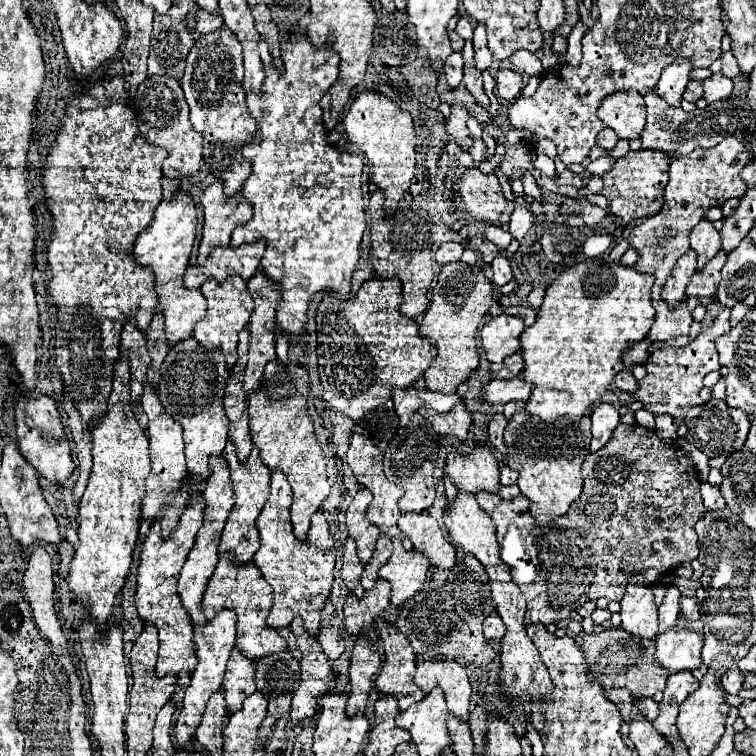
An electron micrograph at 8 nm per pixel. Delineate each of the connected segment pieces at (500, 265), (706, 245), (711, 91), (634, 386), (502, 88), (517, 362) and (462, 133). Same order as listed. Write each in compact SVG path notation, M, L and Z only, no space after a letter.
M498 254L498 256L492 260L490 266L492 266L492 272L494 272L492 282L494 282L496 286L504 286L506 282L512 280L512 268L510 268L510 262L508 262L506 256Z
M702 218L690 232L690 246L698 254L698 268L702 268L720 250L720 232L710 220Z
M720 72L712 74L702 84L704 84L704 100L706 102L718 102L732 94L732 80L722 76Z
M630 370L618 372L616 378L614 378L614 386L616 386L618 390L624 390L624 392L636 392L636 390L638 390L638 382L636 382L636 378L632 376Z
M500 68L496 74L496 90L498 95L507 101L512 101L520 94L520 90L524 88L524 80L518 72L508 70L508 68Z
M512 354L510 358L502 360L500 364L492 364L490 368L490 376L496 380L496 378L502 378L502 380L508 380L508 378L514 378L522 372L522 356L520 354Z
M454 106L454 108L452 108L452 114L450 114L448 122L446 122L448 132L452 134L454 142L456 142L462 150L470 150L470 146L472 146L472 142L474 142L474 138L470 136L470 130L468 130L468 126L466 126L466 120L468 120L468 112L464 112L462 108Z

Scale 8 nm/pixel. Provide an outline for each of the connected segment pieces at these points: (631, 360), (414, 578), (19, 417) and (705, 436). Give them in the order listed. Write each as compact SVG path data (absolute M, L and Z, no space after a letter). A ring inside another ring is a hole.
M646 338L646 340L640 340L638 344L634 344L630 350L626 350L624 352L624 356L622 356L622 360L624 360L624 366L626 368L630 368L632 364L644 364L646 360L648 360L648 348L650 348L650 340Z
M394 538L392 542L394 542L394 552L392 552L390 560L378 570L378 576L390 580L390 584L392 584L390 602L392 602L392 606L394 604L398 606L422 588L430 566L428 566L428 560L420 552L416 552L416 550L406 552L398 538ZM388 566L394 566L394 570L388 570Z
M20 396L16 402L16 434L18 434L18 448L20 454L50 482L60 484L64 482L72 470L74 470L74 462L70 456L70 444L62 422L60 422L60 414L56 410L56 402L50 396L38 396L38 398L26 398Z
M712 398L708 404L692 408L686 414L684 422L688 426L688 436L686 438L700 452L704 452L708 458L714 458L714 456L720 456L720 454L730 456L730 454L738 452L744 446L746 436L748 436L748 428L750 428L750 420L742 410L730 408L730 406L726 406L724 400L716 400L716 398Z

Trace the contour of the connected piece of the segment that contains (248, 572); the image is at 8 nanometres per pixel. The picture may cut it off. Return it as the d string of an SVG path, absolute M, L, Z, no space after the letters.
M222 556L208 582L202 608L208 620L212 620L220 610L226 608L236 612L238 616L236 646L248 660L258 660L264 658L266 654L276 654L280 650L286 650L286 640L276 630L266 626L266 616L268 610L272 608L272 586L262 578L262 574L256 570L252 562L246 566L234 566L232 558Z

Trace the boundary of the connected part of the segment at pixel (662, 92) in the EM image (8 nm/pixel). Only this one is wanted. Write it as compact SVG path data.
M674 62L672 66L664 68L660 80L658 80L658 86L656 86L656 92L660 98L664 98L670 106L674 108L680 108L680 102L682 102L682 94L684 94L684 88L688 84L688 74L690 74L690 64L688 62Z

